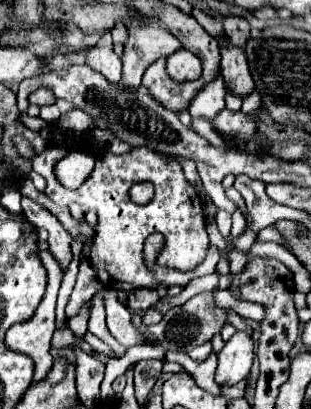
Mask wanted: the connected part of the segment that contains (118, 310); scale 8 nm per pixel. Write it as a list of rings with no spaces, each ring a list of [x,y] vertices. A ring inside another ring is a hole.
[[[104,288],[102,290],[102,300],[106,308],[106,322],[112,332],[112,336],[126,348],[134,344],[144,344],[148,338],[132,326],[130,322],[130,312],[126,302],[118,300],[118,290],[116,288]]]

